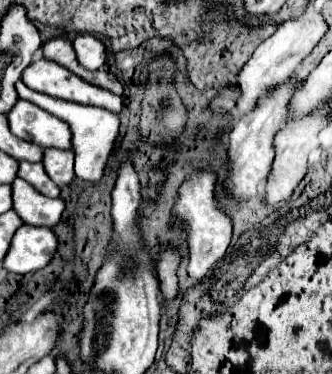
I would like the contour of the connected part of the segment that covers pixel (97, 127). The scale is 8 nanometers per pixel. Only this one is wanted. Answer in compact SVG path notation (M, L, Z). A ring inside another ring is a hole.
M22 81L16 83L16 91L18 91L20 99L38 105L40 109L48 111L50 115L56 115L58 119L62 119L70 125L72 145L74 145L74 153L76 153L76 165L74 165L76 177L84 179L84 181L92 181L92 183L100 181L104 177L106 163L108 163L112 151L116 149L116 139L118 139L118 131L120 131L120 117L108 109L102 109L102 107L90 107L90 105L82 105L82 103L70 103L64 99L48 97L44 93L32 91Z

